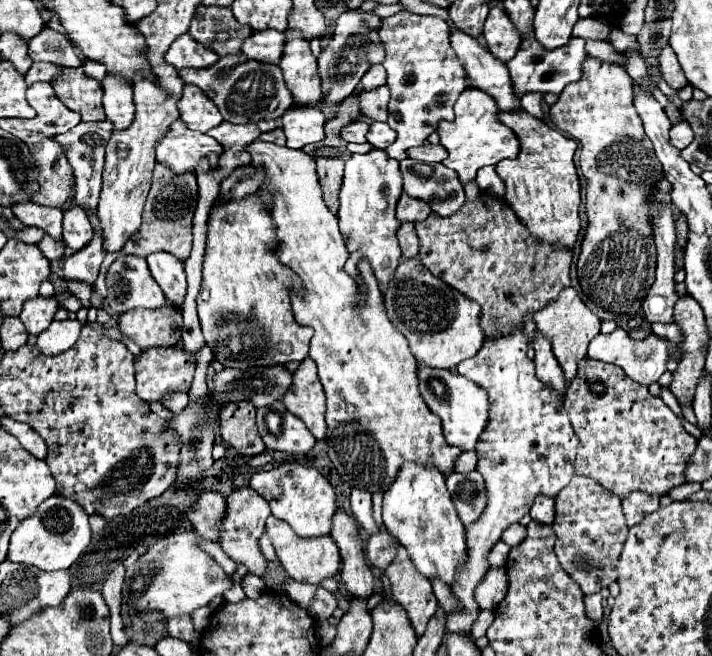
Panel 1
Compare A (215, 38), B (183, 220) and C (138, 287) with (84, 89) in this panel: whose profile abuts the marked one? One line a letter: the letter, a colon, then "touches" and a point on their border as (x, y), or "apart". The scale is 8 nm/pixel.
A: apart
B: apart
C: apart

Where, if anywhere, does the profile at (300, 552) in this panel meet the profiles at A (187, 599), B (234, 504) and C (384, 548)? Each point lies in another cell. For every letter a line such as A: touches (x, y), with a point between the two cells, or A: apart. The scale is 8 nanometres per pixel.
A: apart
B: touches (264, 523)
C: apart

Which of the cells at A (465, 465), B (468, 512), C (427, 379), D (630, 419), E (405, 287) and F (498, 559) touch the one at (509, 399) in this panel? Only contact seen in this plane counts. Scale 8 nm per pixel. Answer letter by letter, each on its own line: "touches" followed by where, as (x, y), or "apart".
A: touches (476, 460)
B: touches (486, 496)
C: touches (488, 402)
D: touches (573, 432)
E: touches (472, 355)
F: touches (488, 551)

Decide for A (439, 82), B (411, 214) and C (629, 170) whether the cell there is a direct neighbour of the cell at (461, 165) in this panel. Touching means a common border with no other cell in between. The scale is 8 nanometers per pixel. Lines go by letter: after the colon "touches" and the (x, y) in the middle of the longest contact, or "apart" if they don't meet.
A: touches (452, 110)
B: apart
C: apart

